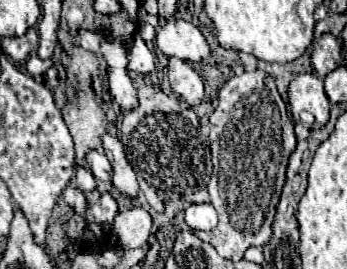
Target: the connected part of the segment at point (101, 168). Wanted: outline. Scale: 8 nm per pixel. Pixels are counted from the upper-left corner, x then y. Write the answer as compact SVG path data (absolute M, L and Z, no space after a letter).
M89 151L85 161L87 161L87 165L89 165L91 173L95 175L95 179L99 179L99 181L103 181L103 183L111 183L111 177L113 177L113 167L111 167L109 159L105 157L105 153Z

